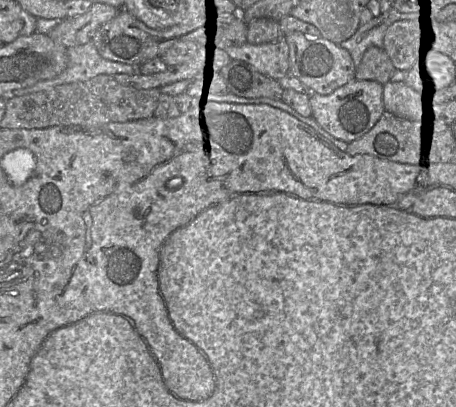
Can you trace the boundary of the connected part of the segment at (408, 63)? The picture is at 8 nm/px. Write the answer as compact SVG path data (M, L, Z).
M398 21L385 32L383 49L397 70L407 72L430 51L428 26Z

